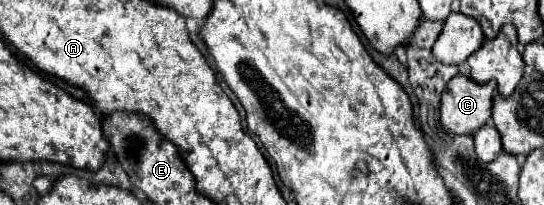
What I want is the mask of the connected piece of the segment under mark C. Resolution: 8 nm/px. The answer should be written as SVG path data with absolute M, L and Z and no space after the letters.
M457 74L441 96L441 126L451 134L471 134L491 116L495 82L477 84L469 76Z

